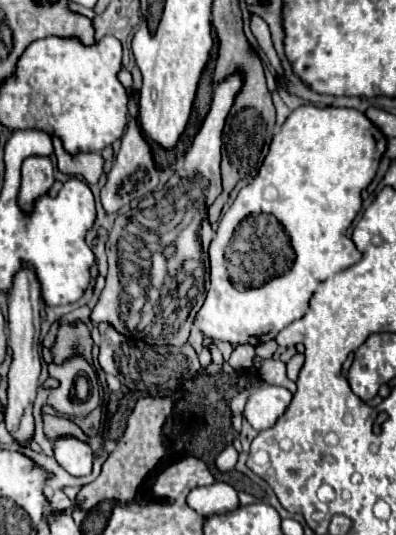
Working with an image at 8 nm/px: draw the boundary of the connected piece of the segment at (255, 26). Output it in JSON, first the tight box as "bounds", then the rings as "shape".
{"bounds":[250,18,284,74],"shape":[[[252,18],[252,20],[250,20],[250,28],[252,28],[252,34],[256,36],[262,52],[268,56],[272,68],[274,68],[278,74],[284,74],[282,64],[280,64],[280,58],[276,56],[276,50],[274,50],[274,46],[272,46],[272,40],[270,40],[270,32],[268,32],[266,22],[264,22],[262,18]]]}

